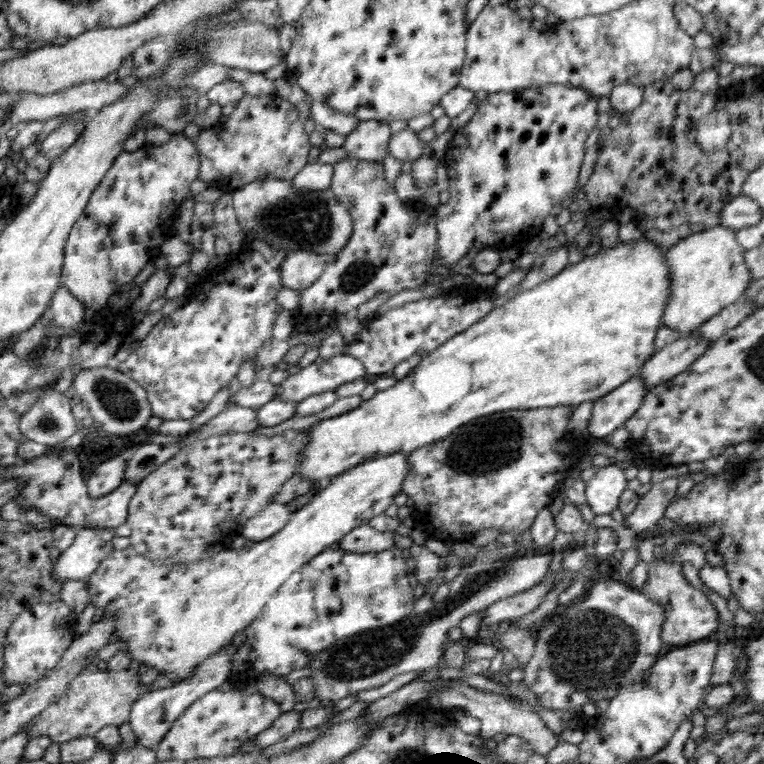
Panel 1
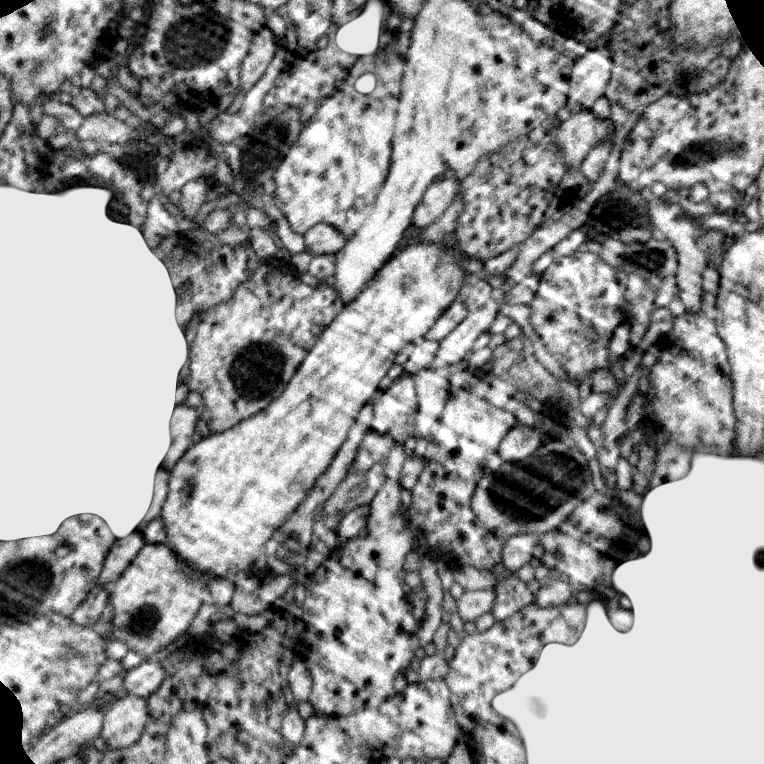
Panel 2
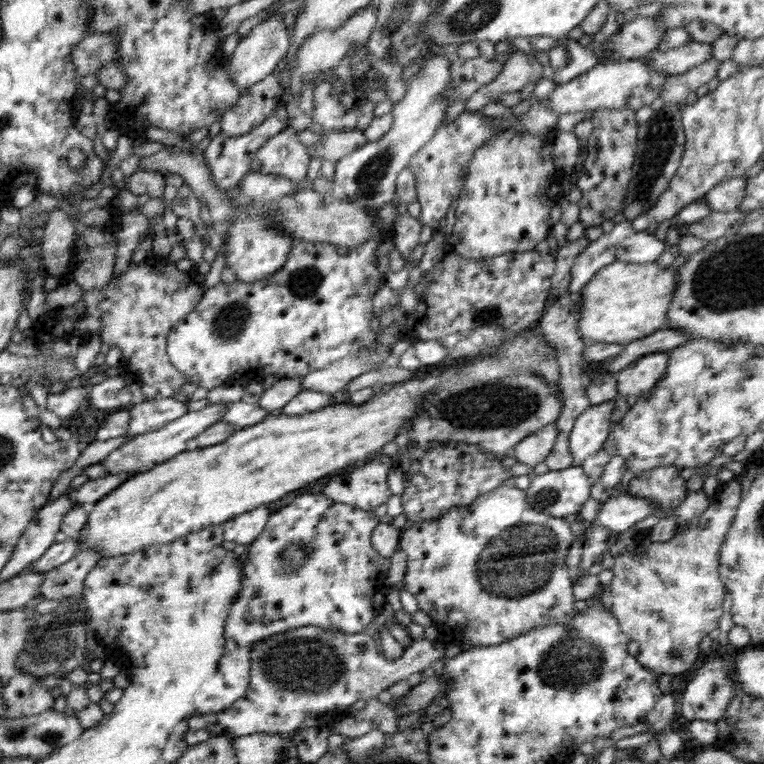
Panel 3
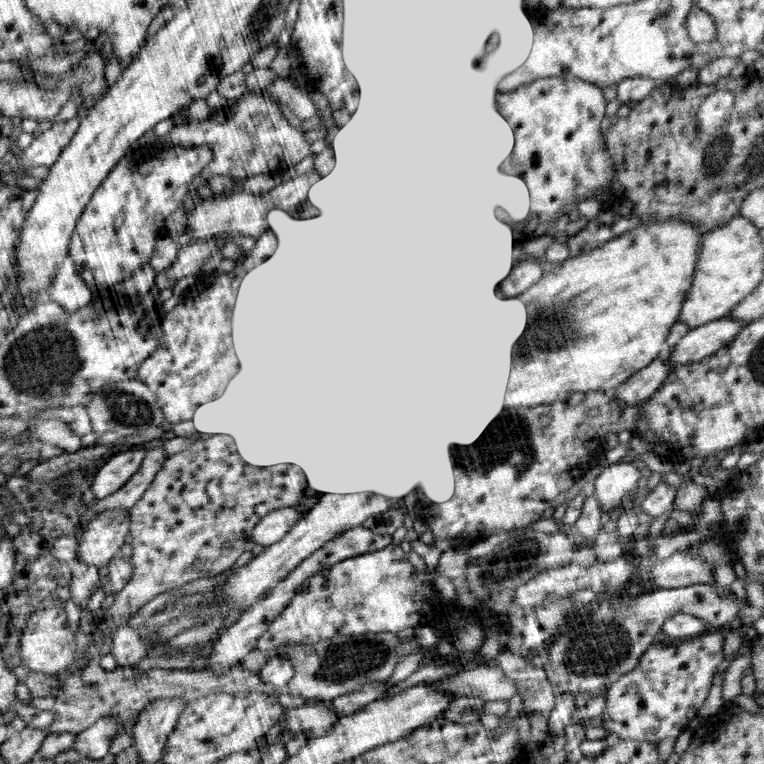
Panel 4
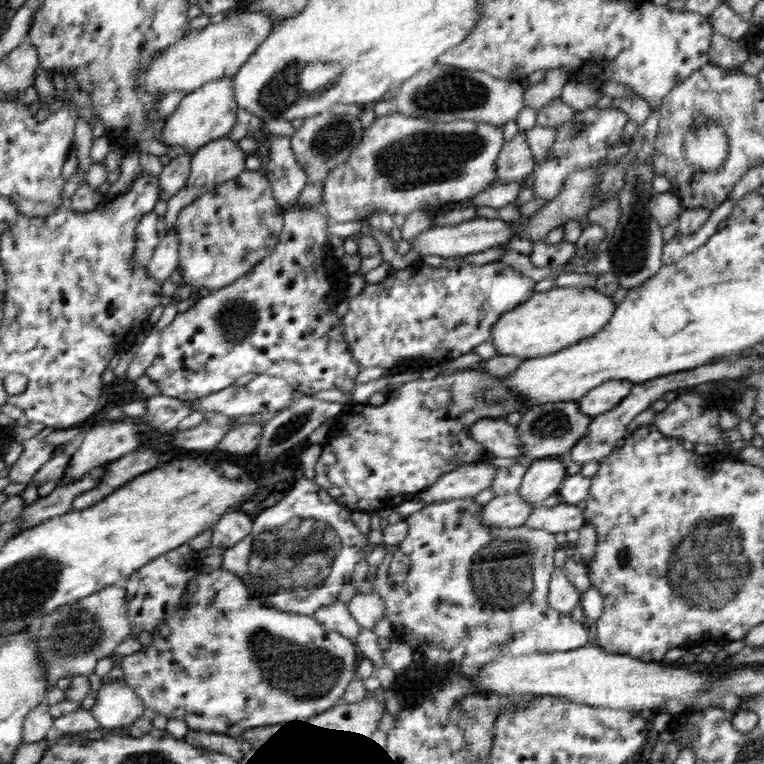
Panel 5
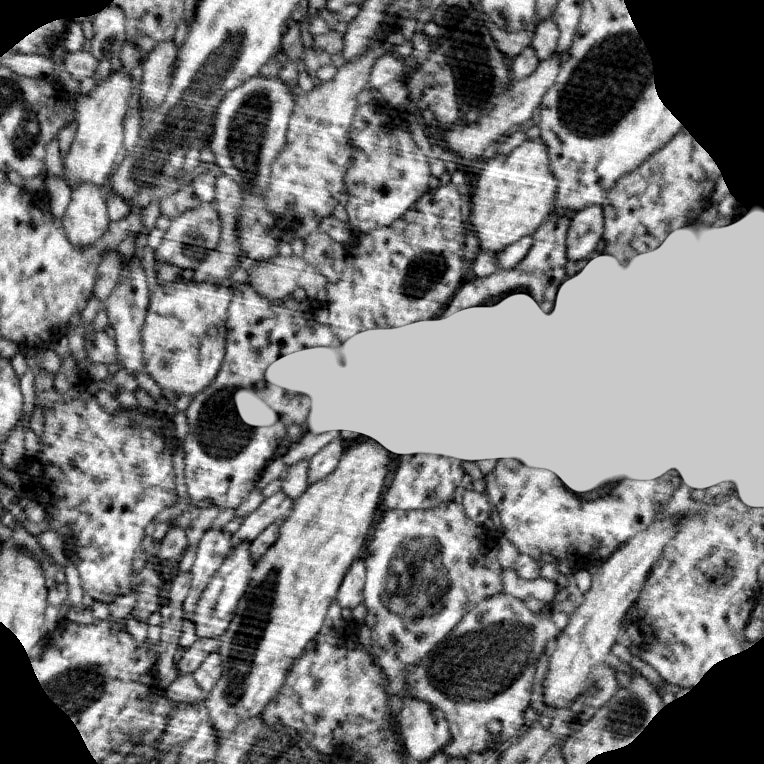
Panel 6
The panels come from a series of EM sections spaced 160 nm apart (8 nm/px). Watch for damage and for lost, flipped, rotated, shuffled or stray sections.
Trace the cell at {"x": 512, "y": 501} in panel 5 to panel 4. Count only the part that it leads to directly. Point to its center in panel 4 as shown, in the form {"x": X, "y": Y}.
{"x": 614, "y": 481}

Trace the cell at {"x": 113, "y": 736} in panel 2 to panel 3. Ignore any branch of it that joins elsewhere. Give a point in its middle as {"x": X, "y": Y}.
{"x": 727, "y": 196}

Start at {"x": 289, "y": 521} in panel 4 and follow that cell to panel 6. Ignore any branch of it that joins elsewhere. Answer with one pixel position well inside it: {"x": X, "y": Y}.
{"x": 352, "y": 593}

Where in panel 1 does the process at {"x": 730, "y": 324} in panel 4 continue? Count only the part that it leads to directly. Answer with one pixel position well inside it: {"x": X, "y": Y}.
{"x": 666, "y": 364}

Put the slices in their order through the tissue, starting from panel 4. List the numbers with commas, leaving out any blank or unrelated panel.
4, 1, 2, 3, 6, 5

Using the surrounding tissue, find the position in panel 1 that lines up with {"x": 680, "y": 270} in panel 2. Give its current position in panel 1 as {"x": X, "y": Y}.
{"x": 65, "y": 356}

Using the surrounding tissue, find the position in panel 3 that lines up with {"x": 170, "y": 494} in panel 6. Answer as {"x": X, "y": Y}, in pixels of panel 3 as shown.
{"x": 145, "y": 347}

